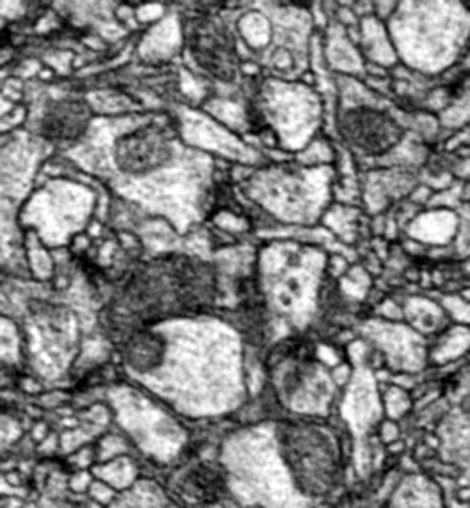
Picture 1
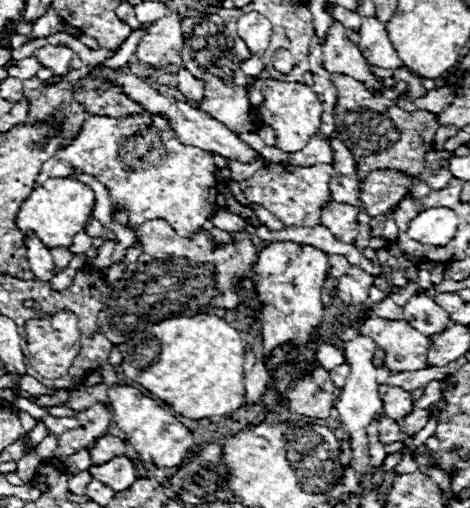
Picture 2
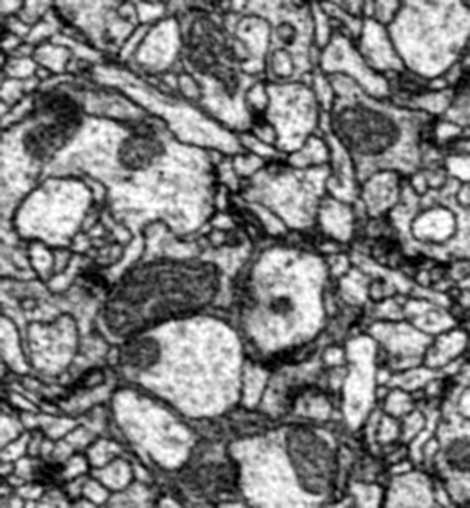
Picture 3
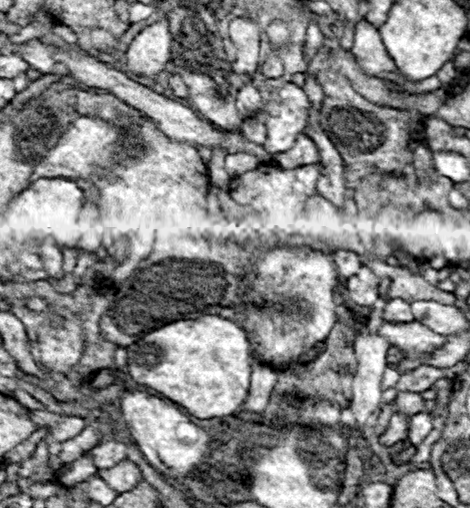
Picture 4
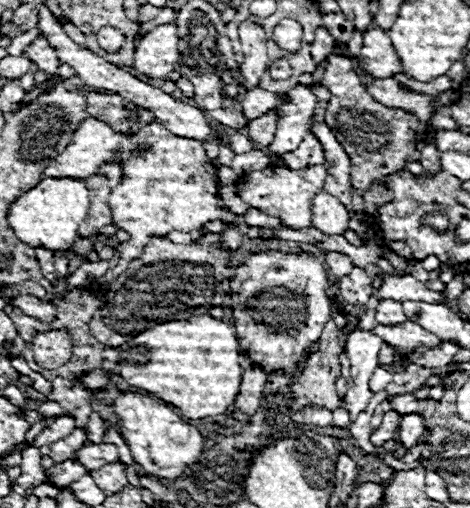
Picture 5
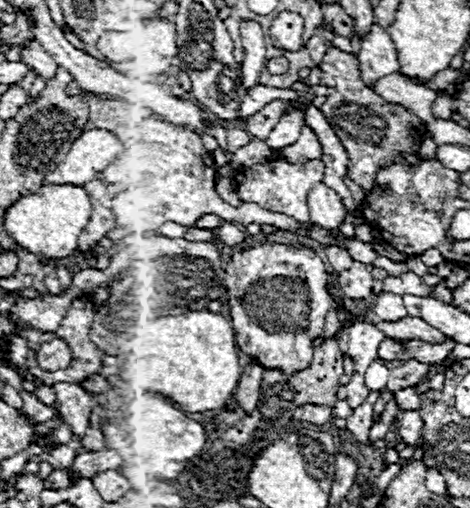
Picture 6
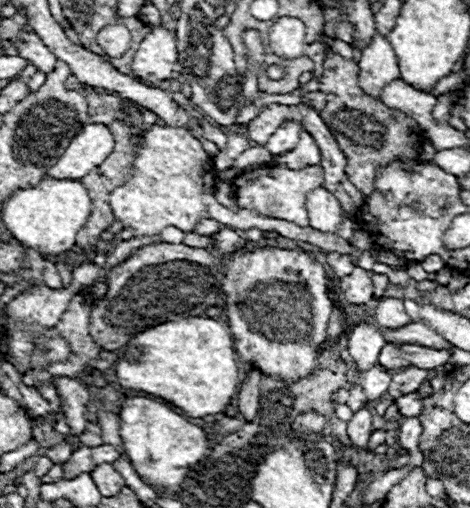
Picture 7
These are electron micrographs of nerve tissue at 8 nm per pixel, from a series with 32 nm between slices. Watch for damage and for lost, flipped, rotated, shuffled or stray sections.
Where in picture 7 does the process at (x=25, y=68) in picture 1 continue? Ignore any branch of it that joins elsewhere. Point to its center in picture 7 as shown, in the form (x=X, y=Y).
(x=5, y=67)

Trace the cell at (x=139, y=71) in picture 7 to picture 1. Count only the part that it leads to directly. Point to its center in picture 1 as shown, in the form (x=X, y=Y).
(x=164, y=38)

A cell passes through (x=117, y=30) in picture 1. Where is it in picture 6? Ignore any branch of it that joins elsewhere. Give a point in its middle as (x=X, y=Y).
(x=92, y=6)

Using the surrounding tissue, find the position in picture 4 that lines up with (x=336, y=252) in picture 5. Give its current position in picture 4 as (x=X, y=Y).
(x=345, y=250)

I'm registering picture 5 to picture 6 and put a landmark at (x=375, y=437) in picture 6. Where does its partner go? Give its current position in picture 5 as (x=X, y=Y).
(x=375, y=443)

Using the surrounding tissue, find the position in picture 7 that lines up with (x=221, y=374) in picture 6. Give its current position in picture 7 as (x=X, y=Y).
(x=221, y=380)

